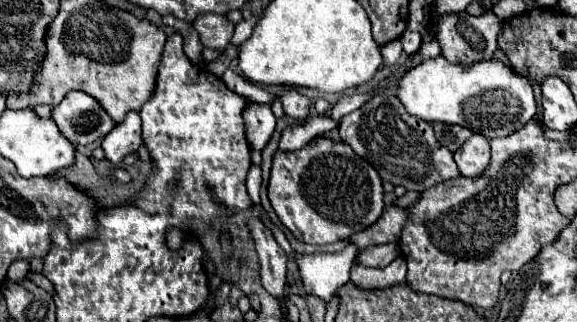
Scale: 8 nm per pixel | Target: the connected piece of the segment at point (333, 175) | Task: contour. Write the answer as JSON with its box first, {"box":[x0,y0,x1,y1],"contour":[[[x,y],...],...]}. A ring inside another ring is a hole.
{"box":[268,136,384,244],"contour":[[[318,136],[300,150],[276,150],[268,198],[280,222],[302,242],[330,244],[372,226],[384,208],[382,178],[342,140]]]}

